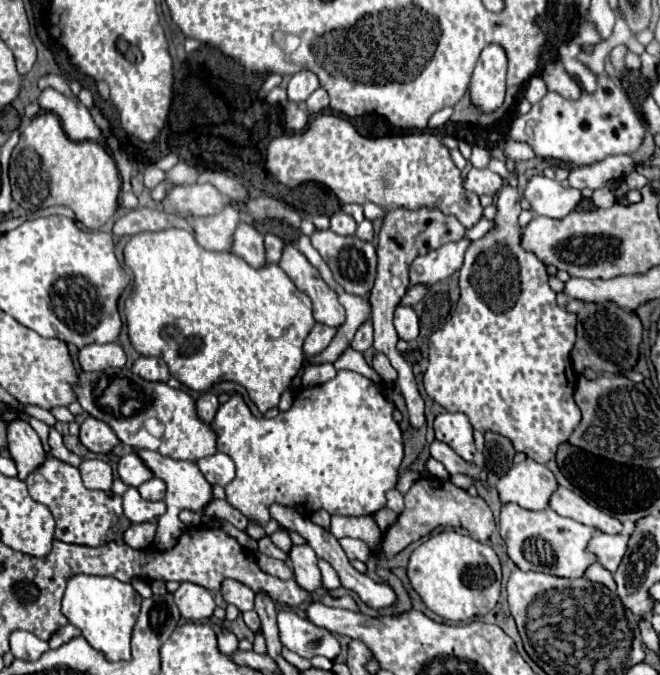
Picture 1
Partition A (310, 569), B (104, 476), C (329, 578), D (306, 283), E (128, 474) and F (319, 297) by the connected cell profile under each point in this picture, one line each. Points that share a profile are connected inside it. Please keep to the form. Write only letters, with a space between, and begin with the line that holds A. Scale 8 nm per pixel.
A
B
C
D F
E

